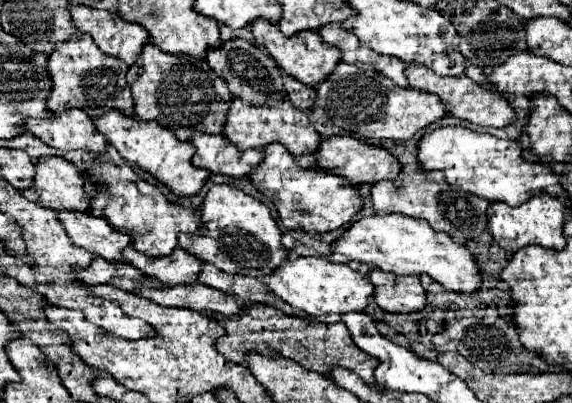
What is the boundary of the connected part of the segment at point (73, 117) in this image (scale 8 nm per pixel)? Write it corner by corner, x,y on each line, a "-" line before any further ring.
80,108
52,112
50,118
28,118
24,130
38,136
58,150
94,150
104,152
106,138
96,130
92,118

